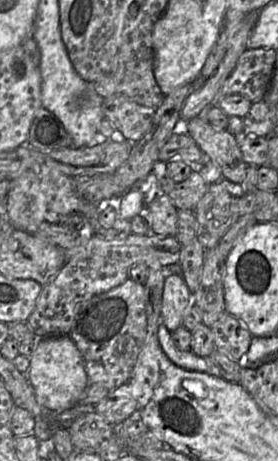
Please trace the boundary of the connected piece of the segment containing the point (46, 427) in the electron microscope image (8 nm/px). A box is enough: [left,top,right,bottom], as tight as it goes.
[34,404,95,441]

